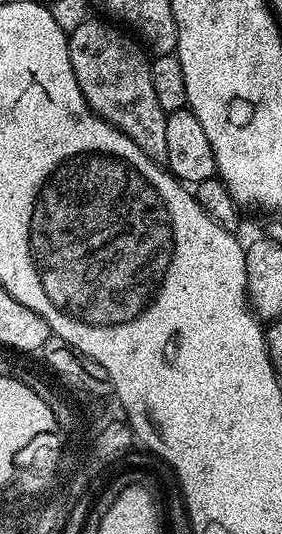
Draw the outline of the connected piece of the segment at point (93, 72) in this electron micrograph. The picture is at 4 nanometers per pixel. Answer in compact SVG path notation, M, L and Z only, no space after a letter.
M89 19L69 34L69 63L73 63L73 75L77 75L77 87L85 95L87 106L98 117L105 119L115 129L120 129L149 159L163 163L167 159L165 123L167 114L153 91L149 80L149 53L134 36L128 35L118 24L107 19Z

